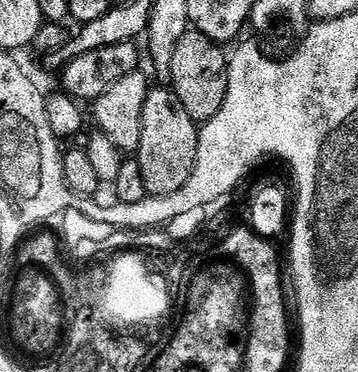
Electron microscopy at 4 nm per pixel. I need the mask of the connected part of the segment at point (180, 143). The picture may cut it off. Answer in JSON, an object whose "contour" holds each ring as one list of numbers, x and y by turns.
{"contour":[[149,87,146,94,146,106,142,106,142,142,134,153,134,159,142,166,142,178,146,181,146,190,150,196,169,196,182,190,186,182,190,182,190,174,194,174,194,166,198,162,198,142,202,135,196,120,186,114,178,94,174,94,171,87]]}

